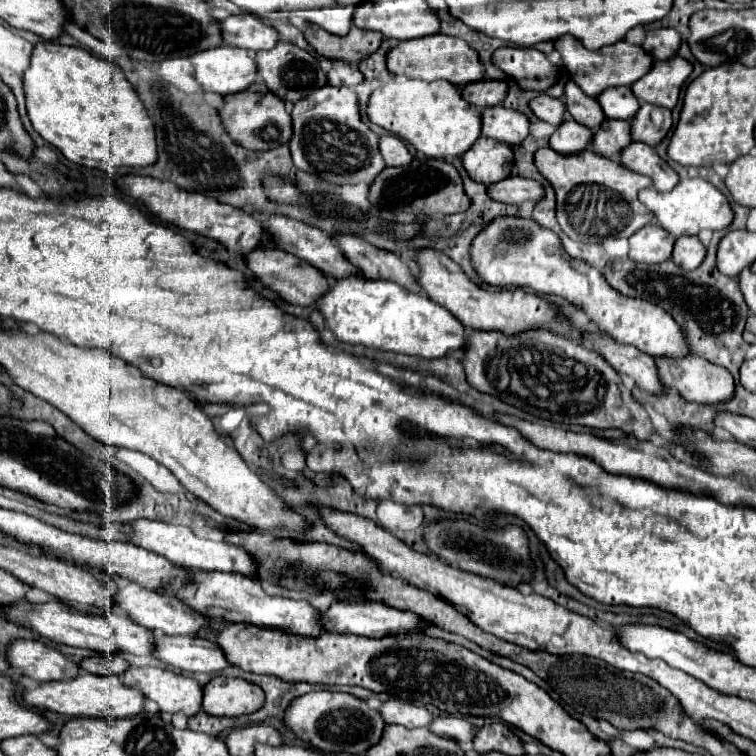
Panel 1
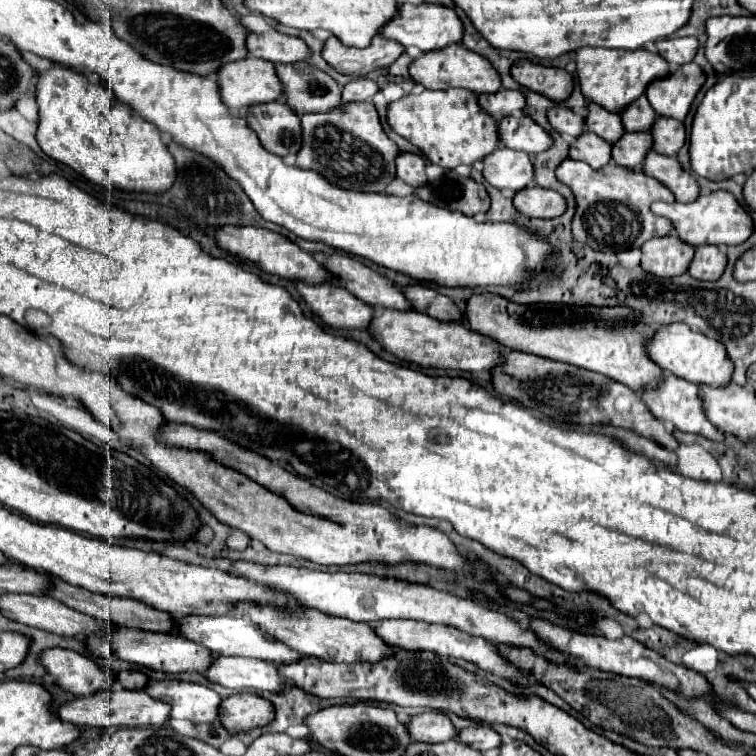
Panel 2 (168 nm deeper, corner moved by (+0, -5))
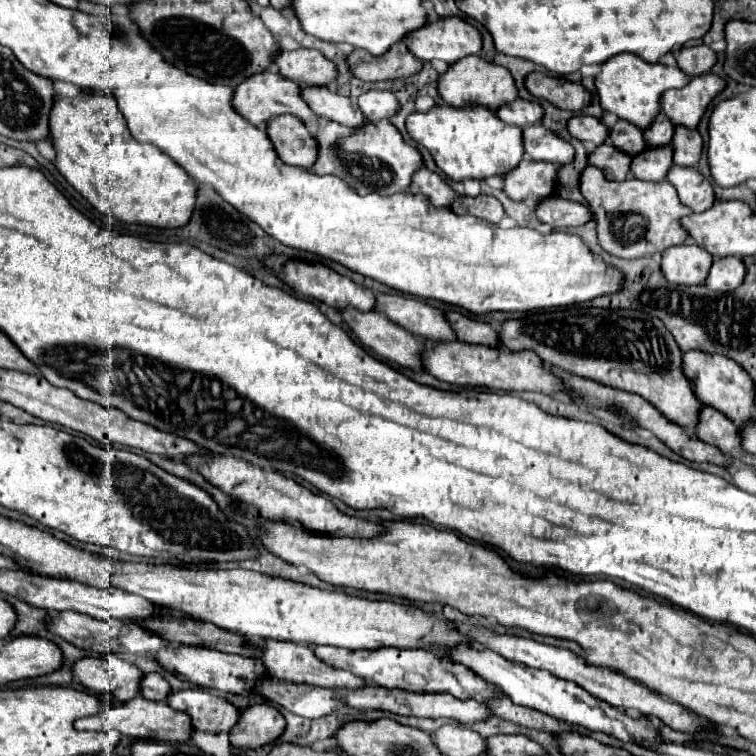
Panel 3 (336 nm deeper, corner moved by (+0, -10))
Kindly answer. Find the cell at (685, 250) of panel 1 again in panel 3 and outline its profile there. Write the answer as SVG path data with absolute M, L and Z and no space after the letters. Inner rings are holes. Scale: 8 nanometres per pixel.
M725 256L717 258L705 278L705 286L709 290L733 290L741 284L745 276L745 264L737 256Z

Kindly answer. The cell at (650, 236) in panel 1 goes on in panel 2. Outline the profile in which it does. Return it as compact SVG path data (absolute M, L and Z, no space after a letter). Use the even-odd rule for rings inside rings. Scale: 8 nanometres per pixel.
M677 235L649 239L643 247L641 265L657 277L679 277L689 269L695 247L681 241Z

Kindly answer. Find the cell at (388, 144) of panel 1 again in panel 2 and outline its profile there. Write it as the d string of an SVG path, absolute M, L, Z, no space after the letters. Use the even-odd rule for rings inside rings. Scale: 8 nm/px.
M401 153L397 157L397 177L413 189L425 187L425 183L429 183L425 175L425 159L415 153Z

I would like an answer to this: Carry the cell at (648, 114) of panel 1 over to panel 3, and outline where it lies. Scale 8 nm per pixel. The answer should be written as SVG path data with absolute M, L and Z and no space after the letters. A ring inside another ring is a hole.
M675 126L675 134L671 140L673 146L673 162L677 166L693 166L701 156L703 140L697 130L689 130L685 126Z

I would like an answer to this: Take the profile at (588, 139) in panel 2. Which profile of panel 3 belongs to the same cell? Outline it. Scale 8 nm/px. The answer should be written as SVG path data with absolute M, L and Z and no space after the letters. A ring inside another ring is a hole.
M601 144L595 152L589 154L589 164L601 168L607 180L625 180L629 174L629 156L621 152L619 148L613 148L613 144Z

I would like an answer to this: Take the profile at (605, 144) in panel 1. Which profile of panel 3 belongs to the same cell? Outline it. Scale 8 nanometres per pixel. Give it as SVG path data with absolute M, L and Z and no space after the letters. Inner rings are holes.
M649 146L635 154L631 160L631 174L639 180L665 180L665 172L671 168L671 146Z

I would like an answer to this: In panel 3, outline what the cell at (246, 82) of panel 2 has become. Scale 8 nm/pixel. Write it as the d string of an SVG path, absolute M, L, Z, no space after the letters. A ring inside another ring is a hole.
M269 68L269 70L263 70L259 74L253 74L251 78L243 80L237 88L235 88L235 94L233 94L233 108L235 112L241 112L241 116L245 120L249 120L251 124L263 128L265 122L273 116L279 116L279 114L293 114L293 116L299 116L303 122L309 122L309 120L315 120L317 116L309 110L309 106L303 102L301 94L299 94L299 86L293 82L293 80L287 80L283 78L277 70Z

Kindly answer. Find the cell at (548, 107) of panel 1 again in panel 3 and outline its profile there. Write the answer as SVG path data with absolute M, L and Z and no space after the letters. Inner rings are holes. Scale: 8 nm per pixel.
M575 114L573 118L569 118L567 130L573 138L577 138L581 142L589 142L593 146L601 146L609 132L609 128L603 126L597 118L585 116L585 114Z

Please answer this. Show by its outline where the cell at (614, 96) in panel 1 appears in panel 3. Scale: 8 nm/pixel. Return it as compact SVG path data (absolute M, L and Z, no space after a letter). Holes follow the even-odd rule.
M657 114L655 120L651 122L649 128L643 130L643 138L649 146L653 144L669 144L673 136L673 122L667 120L665 122L665 114Z

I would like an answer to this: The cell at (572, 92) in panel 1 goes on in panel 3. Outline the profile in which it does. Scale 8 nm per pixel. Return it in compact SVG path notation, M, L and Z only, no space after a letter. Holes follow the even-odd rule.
M617 120L615 126L611 126L609 140L613 146L627 152L629 156L633 156L633 152L641 152L641 148L647 146L641 136L641 128L629 124L627 120Z

